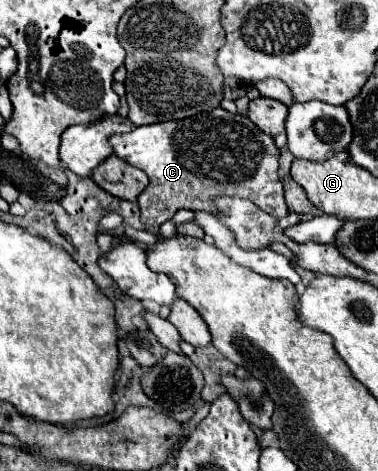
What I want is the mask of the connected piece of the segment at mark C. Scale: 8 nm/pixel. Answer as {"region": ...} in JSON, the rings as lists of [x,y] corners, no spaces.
{"region":[[[218,107],[184,121],[134,127],[130,133],[112,135],[110,143],[120,159],[136,165],[150,179],[148,187],[138,195],[144,225],[162,225],[172,219],[178,209],[206,211],[218,217],[220,211],[214,205],[214,197],[220,195],[250,199],[262,211],[278,219],[288,215],[282,183],[278,179],[280,149],[274,137],[260,131],[246,115],[228,113]]]}

